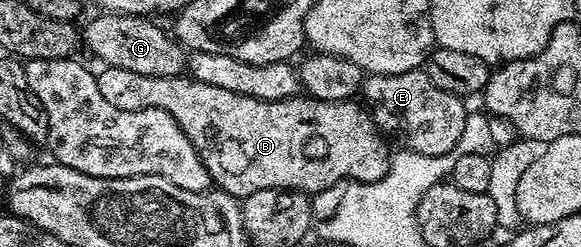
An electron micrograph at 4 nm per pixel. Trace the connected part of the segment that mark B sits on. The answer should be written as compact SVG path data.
M114 65L100 71L102 73L98 72L96 78L99 91L107 103L123 111L167 111L179 123L187 139L191 139L203 167L207 167L212 184L219 187L220 192L238 199L249 197L260 189L293 189L296 193L316 195L332 185L340 186L345 182L378 181L389 170L390 142L373 122L368 108L362 107L356 100L320 101L308 95L298 95L286 101L264 101L227 91L227 87L211 87L211 83L197 81L188 75L135 75L135 71L123 71Z

